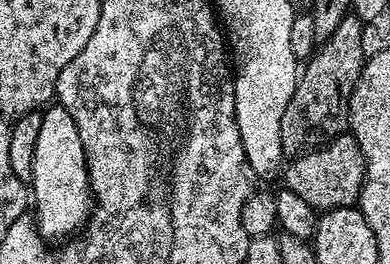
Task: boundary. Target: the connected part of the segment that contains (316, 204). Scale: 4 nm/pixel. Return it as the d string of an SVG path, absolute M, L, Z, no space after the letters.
M347 131L333 137L326 145L319 145L311 149L309 153L302 153L299 157L293 158L284 169L285 188L291 189L304 203L308 203L315 211L328 209L349 209L359 204L362 195L362 184L366 182L366 160L360 151L360 143L354 134Z

